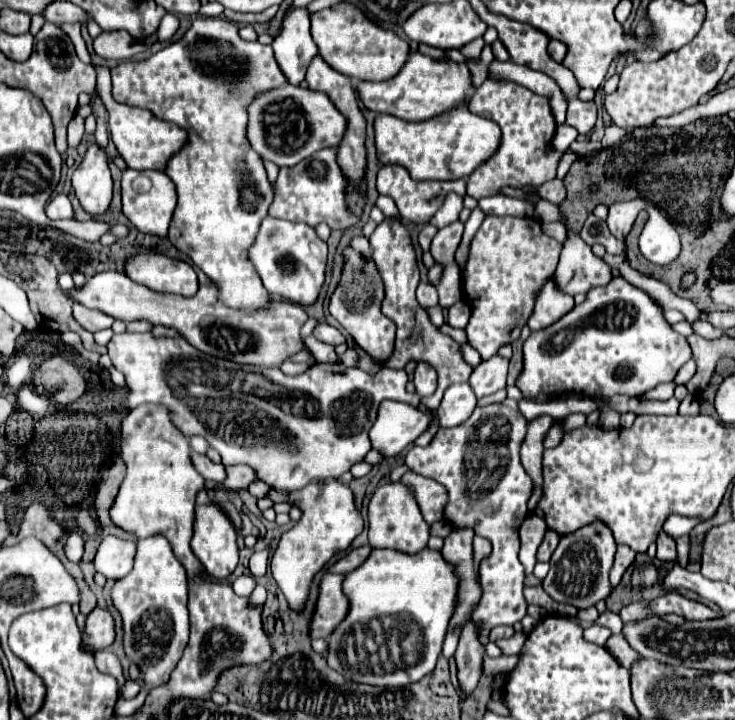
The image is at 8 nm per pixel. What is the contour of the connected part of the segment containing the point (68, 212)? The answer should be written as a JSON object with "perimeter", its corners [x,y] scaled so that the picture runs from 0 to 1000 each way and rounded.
{"perimeter":[[[76,271],[73,276],[65,279],[65,285],[60,288],[63,293],[63,301],[76,307],[76,304],[98,304],[101,296],[98,296],[98,285],[95,285],[95,276],[93,271]]]}

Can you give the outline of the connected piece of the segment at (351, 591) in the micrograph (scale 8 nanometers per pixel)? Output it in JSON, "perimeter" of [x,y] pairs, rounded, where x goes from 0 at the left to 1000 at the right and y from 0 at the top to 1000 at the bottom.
{"perimeter":[[[509,763],[495,785],[490,785],[484,793],[471,799],[468,807],[468,824],[476,832],[476,849],[473,857],[457,871],[457,876],[444,888],[446,890],[446,924],[452,929],[463,932],[471,940],[482,940],[482,946],[495,946],[498,940],[490,935],[479,935],[476,926],[465,924],[463,918],[463,901],[465,888],[473,874],[479,874],[484,865],[501,865],[503,860],[540,854],[544,851],[561,851],[566,857],[574,882],[577,882],[577,904],[571,907],[571,915],[566,924],[558,924],[552,929],[536,929],[533,935],[506,938],[509,951],[555,951],[569,946],[571,940],[588,935],[593,915],[601,904],[601,890],[610,876],[610,865],[620,849],[620,829],[623,829],[623,813],[626,801],[618,799],[618,785],[610,782],[599,765],[590,763],[574,763],[571,768],[555,771],[536,763]]]}

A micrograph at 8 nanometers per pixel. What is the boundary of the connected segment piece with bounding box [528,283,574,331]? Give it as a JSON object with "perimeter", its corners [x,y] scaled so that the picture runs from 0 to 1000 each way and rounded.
{"perimeter":[[[746,393],[746,396],[740,396],[740,407],[735,407],[735,413],[729,413],[729,429],[727,429],[724,440],[718,443],[718,451],[724,460],[740,457],[740,454],[751,451],[754,446],[759,446],[778,426],[781,426],[781,415],[773,413],[770,407],[762,407],[754,399],[754,393]]]}

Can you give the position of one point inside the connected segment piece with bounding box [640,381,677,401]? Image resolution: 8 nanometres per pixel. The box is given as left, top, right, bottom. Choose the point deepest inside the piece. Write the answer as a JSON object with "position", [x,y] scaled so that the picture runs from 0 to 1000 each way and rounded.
{"position":[906,542]}

